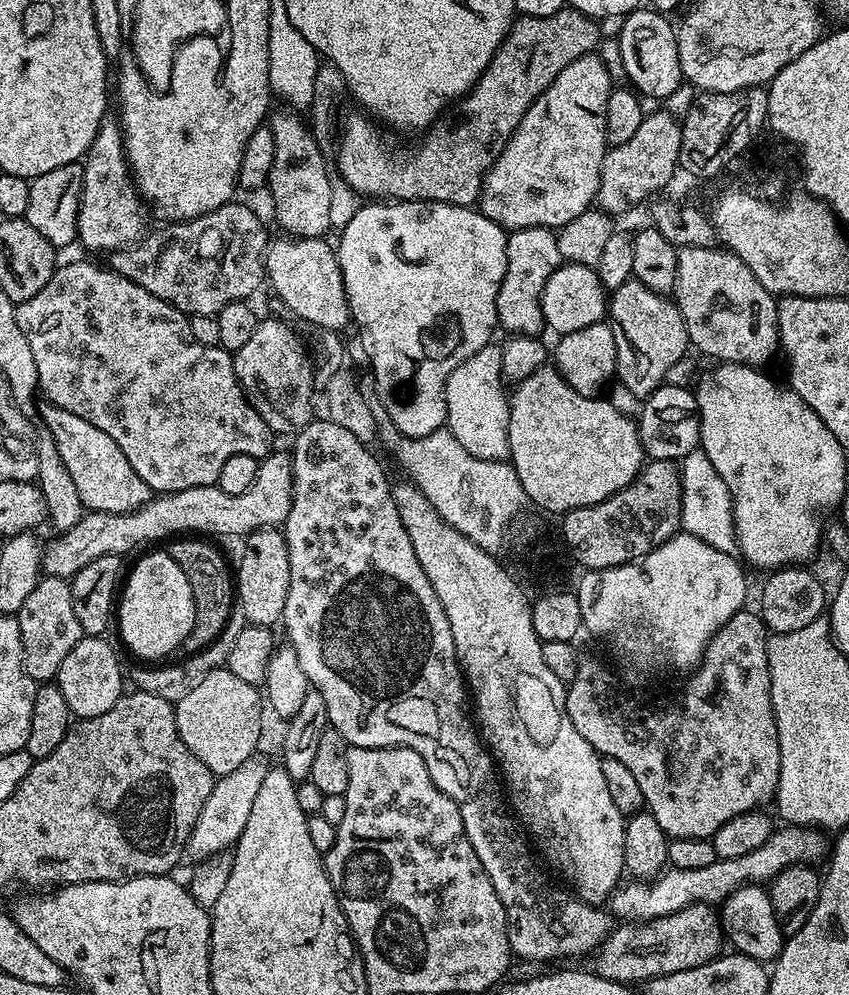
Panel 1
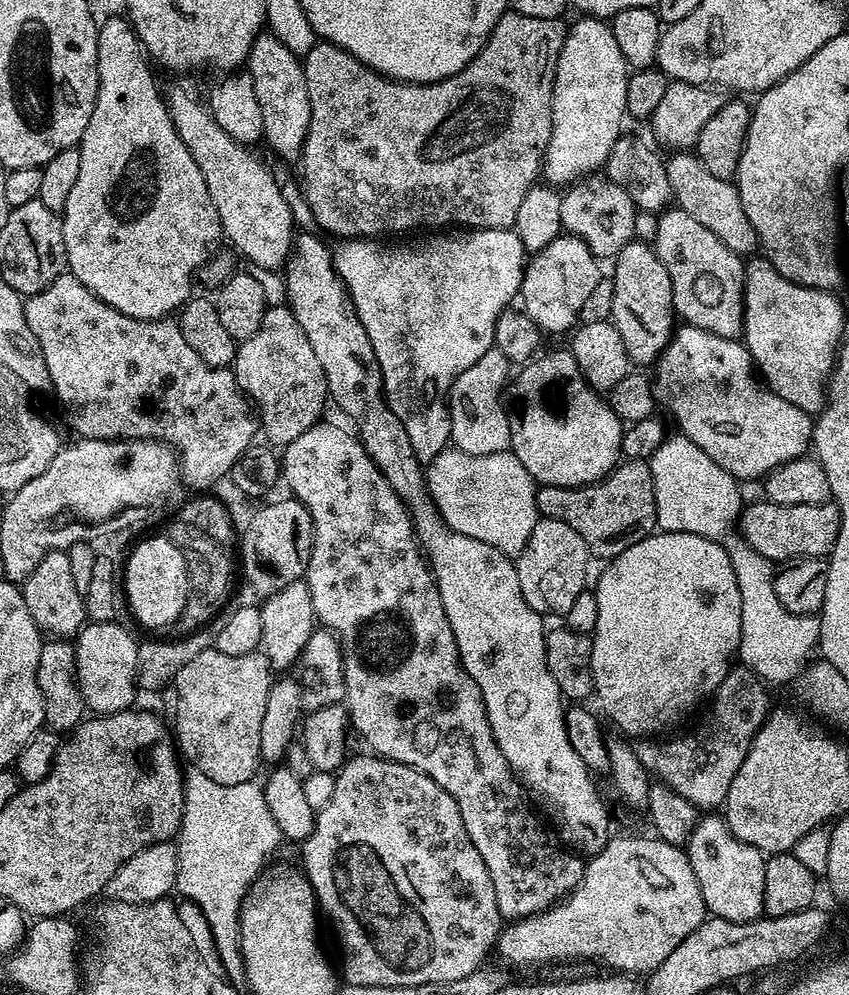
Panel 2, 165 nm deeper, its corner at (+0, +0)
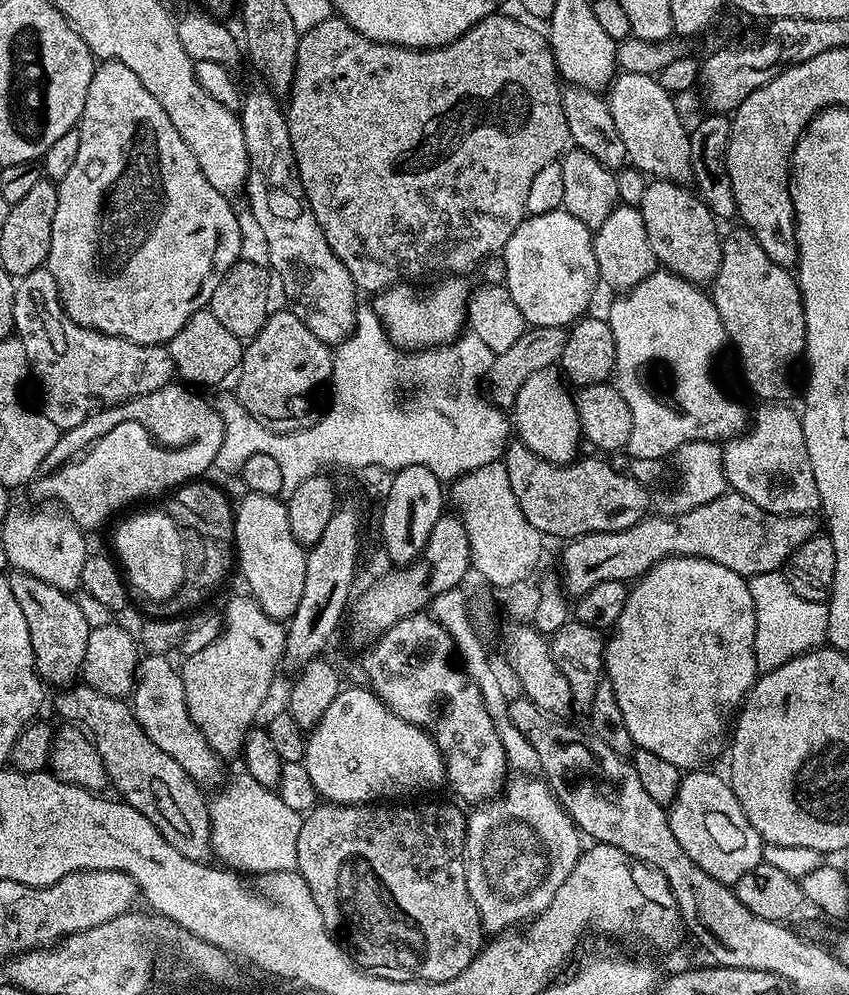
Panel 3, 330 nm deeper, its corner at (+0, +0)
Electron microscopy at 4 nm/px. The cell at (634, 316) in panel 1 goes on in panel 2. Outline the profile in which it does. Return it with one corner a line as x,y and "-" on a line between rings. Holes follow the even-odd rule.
633,242
614,257
610,279
614,286
614,306
611,322
622,334
629,361
636,366
655,365
664,353
664,347
672,340
678,324
673,309
674,294
670,286
670,274
656,256
655,247
644,242

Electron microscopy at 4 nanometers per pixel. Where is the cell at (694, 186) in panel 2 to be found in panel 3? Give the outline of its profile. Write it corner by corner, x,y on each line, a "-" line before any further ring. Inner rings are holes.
621,71
607,89
606,99
614,126
618,134
622,134
622,142
626,142
631,167
639,168
648,178
687,185
692,180
690,132
687,127
684,129
684,120
676,109
673,94
660,85
659,79

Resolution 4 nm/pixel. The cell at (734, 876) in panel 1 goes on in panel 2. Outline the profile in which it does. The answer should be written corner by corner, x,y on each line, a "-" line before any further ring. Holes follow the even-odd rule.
613,835
607,846
585,863
582,882
559,904
547,912
539,912
537,916
509,923
501,931
495,946
498,956
500,952
505,960
503,963
513,964
516,968
536,968
539,964
564,964
567,960
601,960
608,967
605,969
620,974
650,974
662,966
682,938
698,930
700,923
706,919
706,909
687,851
648,836

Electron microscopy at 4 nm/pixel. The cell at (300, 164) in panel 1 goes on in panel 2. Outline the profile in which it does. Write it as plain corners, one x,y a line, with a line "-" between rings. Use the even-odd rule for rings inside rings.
274,35
256,37
246,61
246,71
254,82
258,106
262,106
264,142
282,159
299,159
310,126
310,90
306,90
306,74
299,55
291,52

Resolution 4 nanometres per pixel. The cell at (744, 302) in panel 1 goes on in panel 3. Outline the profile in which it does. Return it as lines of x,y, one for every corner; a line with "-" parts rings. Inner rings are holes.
649,179
645,193
639,204
642,222
646,222
646,238
650,238
650,250
654,250
657,261
667,271
685,276
693,284
707,285
718,274
722,262
722,232
719,232
718,221
712,212
691,187
675,184
672,180

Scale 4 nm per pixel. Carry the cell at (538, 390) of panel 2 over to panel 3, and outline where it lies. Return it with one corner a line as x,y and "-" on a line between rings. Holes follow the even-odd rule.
556,366
530,374
530,378
522,382
510,412
514,417
515,435
516,432
520,435
517,436
519,443
534,450
534,454
546,458
551,464
571,464
577,459
579,452
576,451
582,445
582,435
573,393
568,393
560,385
560,380
562,381
562,372

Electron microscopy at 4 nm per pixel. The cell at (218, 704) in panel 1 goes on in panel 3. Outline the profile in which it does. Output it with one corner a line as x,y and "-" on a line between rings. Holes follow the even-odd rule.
244,594
234,597
222,611
218,638
198,654
183,657
180,677
190,716
220,757
239,757
243,753
248,729
257,723
256,715
268,700
285,646
285,625
270,618
251,595

